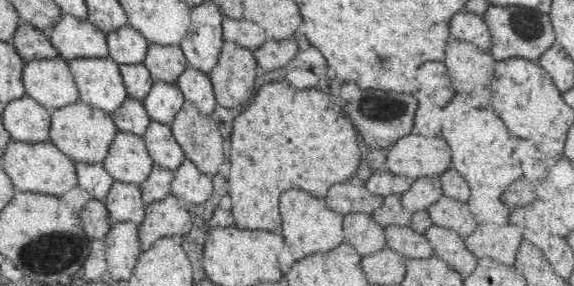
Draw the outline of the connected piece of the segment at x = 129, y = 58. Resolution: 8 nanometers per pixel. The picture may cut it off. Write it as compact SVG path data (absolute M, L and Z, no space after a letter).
M129 25L109 31L105 35L109 46L109 57L118 64L139 65L145 61L148 41L136 29Z

